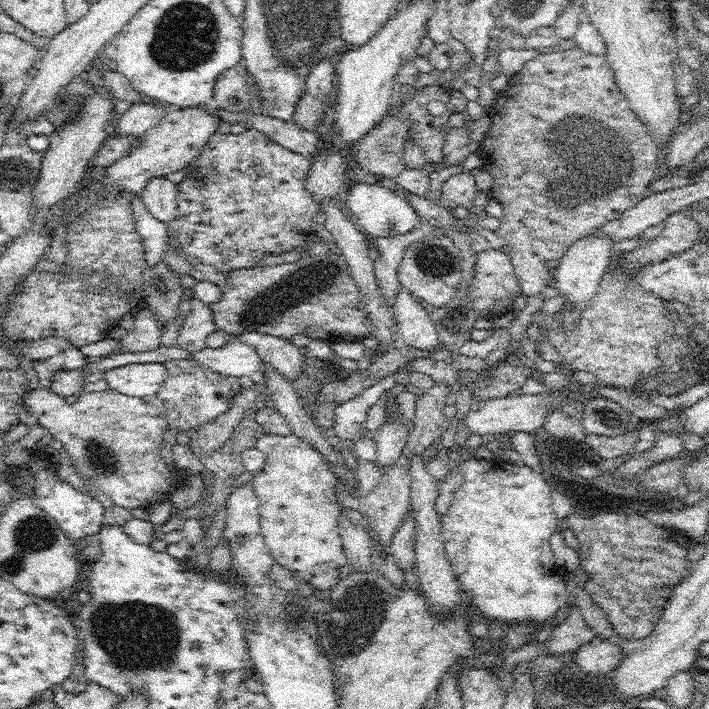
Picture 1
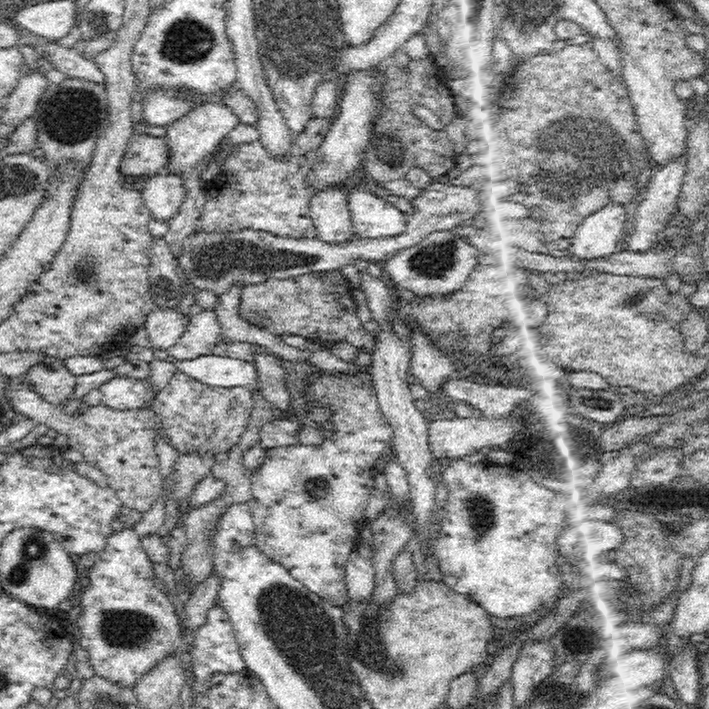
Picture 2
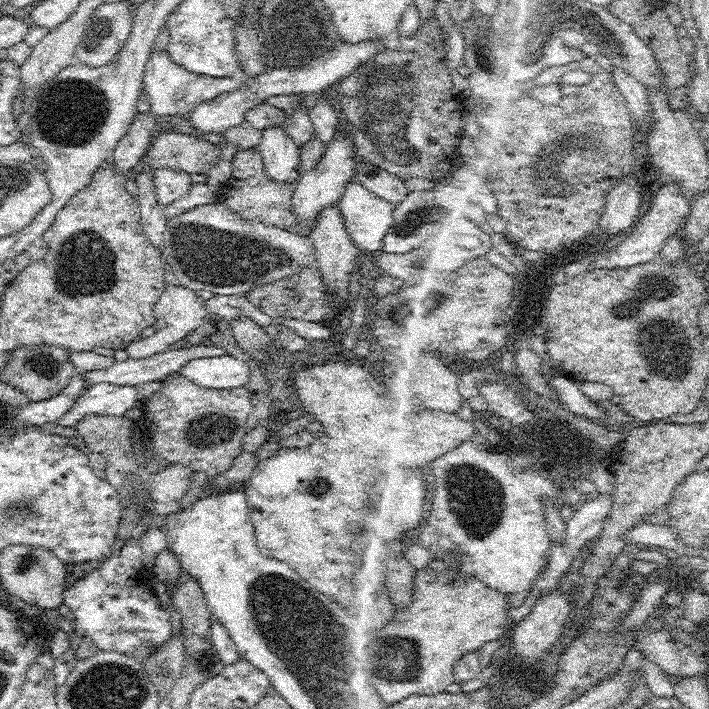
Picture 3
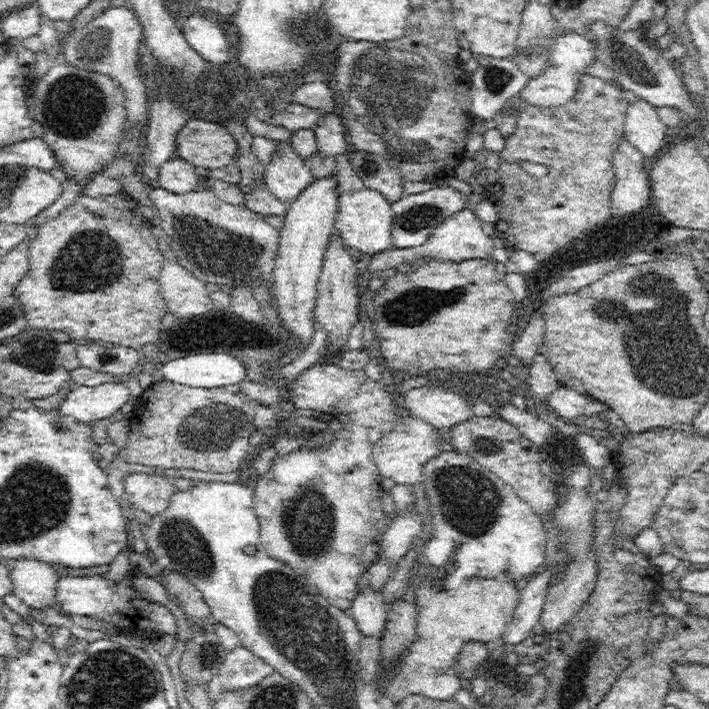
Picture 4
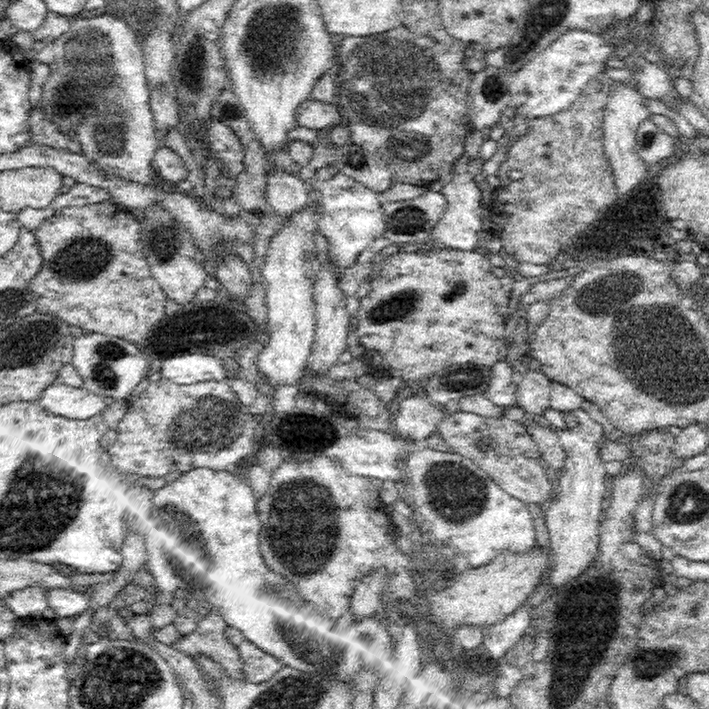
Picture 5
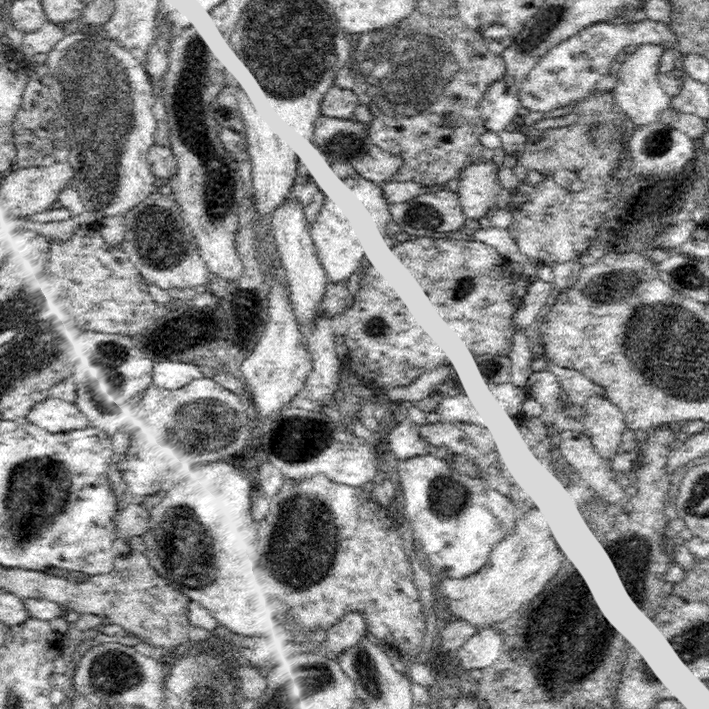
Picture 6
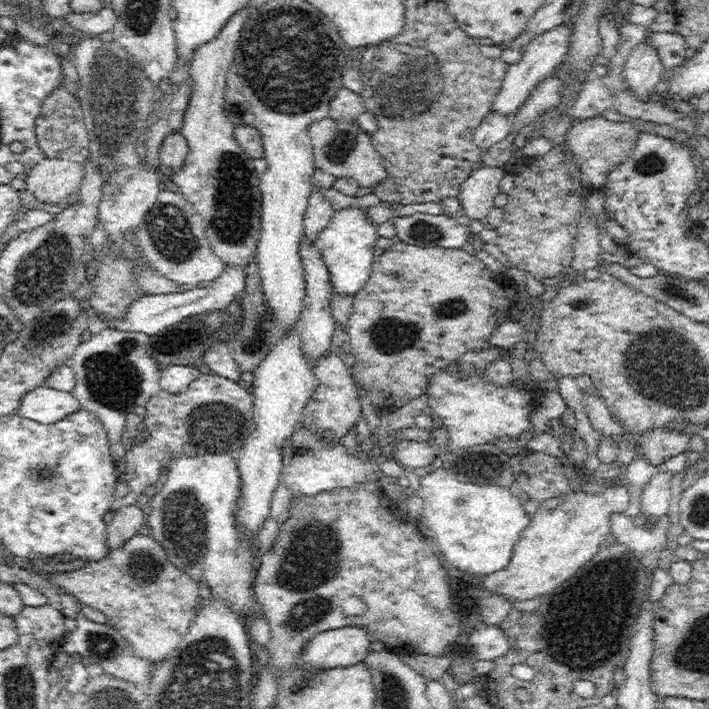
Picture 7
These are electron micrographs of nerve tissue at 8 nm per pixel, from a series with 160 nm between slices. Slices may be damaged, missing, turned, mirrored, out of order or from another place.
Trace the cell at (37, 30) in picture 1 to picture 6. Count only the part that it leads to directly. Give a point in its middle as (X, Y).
(60, 6)

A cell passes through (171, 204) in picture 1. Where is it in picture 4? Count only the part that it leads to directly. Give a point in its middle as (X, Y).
(177, 175)

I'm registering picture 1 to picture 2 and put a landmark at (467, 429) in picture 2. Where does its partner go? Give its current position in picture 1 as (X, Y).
(465, 421)

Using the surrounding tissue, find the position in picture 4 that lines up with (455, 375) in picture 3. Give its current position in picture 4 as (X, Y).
(454, 380)

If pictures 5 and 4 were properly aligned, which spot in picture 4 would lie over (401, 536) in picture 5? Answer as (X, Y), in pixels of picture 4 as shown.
(407, 540)

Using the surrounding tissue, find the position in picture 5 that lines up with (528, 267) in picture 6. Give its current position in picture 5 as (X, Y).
(517, 275)

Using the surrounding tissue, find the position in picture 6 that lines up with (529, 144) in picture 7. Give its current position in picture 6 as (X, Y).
(535, 132)

